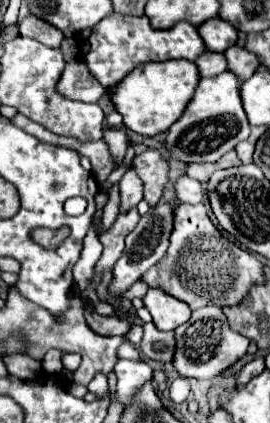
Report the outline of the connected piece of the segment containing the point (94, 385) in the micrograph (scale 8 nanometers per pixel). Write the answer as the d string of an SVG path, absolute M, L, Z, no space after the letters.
M97 374L91 382L89 382L89 392L93 392L93 394L99 394L99 396L105 396L107 392L109 392L109 388L107 388L107 376L105 374Z

